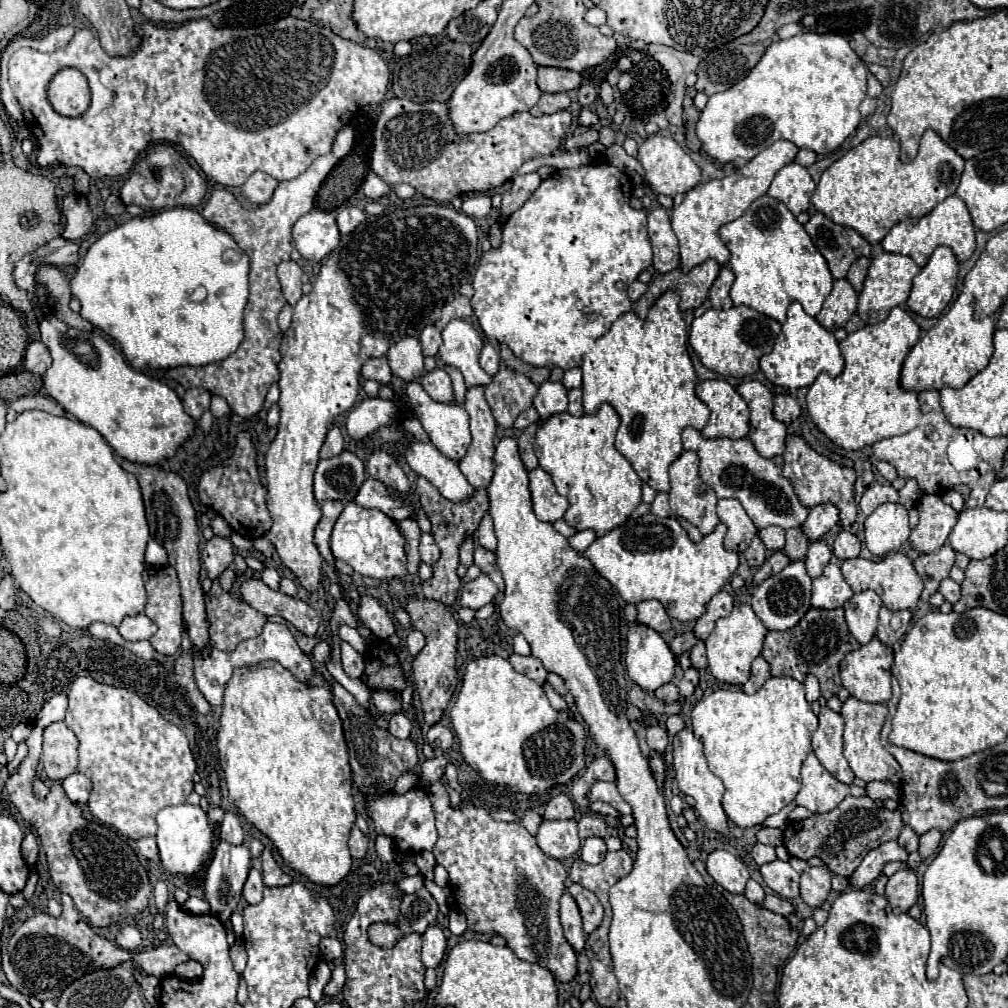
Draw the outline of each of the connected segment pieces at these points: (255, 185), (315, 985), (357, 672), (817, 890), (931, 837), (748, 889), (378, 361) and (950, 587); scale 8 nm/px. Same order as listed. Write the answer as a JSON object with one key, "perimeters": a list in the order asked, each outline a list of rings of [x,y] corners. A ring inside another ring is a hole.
{"perimeters":[[[[255,172],[253,176],[249,176],[249,180],[243,184],[243,194],[247,200],[251,200],[253,204],[267,204],[277,188],[277,180],[271,178],[265,172]]],[[[319,962],[319,966],[313,970],[311,974],[311,982],[309,982],[309,998],[313,1002],[319,1002],[323,998],[323,988],[325,984],[331,980],[331,968],[327,962]]],[[[347,642],[341,644],[341,666],[349,678],[361,678],[365,670],[363,658]]],[[[825,866],[807,868],[801,874],[801,898],[811,906],[819,908],[831,892],[831,872]]],[[[929,830],[927,834],[923,834],[923,836],[919,838],[919,856],[921,856],[921,860],[925,860],[925,858],[929,858],[931,854],[937,852],[941,838],[943,838],[943,836],[941,836],[939,830]]],[[[753,878],[747,882],[747,886],[745,886],[745,896],[751,900],[751,902],[761,902],[763,900],[763,896],[765,896],[765,892],[763,892],[763,888],[759,886],[759,882],[755,882]]],[[[369,358],[363,364],[361,372],[367,380],[377,380],[377,382],[383,382],[383,384],[391,382],[391,368],[389,368],[387,358]]],[[[945,578],[945,580],[941,582],[939,592],[941,592],[943,598],[945,598],[947,602],[951,602],[951,604],[955,604],[955,602],[961,598],[961,586],[959,586],[955,580],[951,580],[951,578]]]]}

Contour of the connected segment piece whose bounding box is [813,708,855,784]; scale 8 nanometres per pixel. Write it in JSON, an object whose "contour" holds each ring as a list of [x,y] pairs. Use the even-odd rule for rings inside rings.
{"contour":[[[821,708],[819,712],[819,728],[813,734],[813,752],[819,762],[839,780],[851,784],[855,774],[849,768],[843,756],[843,718],[841,714]]]}

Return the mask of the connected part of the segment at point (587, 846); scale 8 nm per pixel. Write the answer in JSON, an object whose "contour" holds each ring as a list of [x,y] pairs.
{"contour":[[[587,838],[581,846],[581,858],[587,864],[599,864],[607,854],[607,846],[603,842],[603,838]]]}

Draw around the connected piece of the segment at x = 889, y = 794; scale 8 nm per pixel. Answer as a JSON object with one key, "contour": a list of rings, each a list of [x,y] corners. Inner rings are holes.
{"contour":[[[869,782],[865,786],[865,792],[869,798],[873,800],[885,800],[885,798],[893,798],[899,802],[901,794],[899,794],[899,786],[891,784],[891,782]]]}

